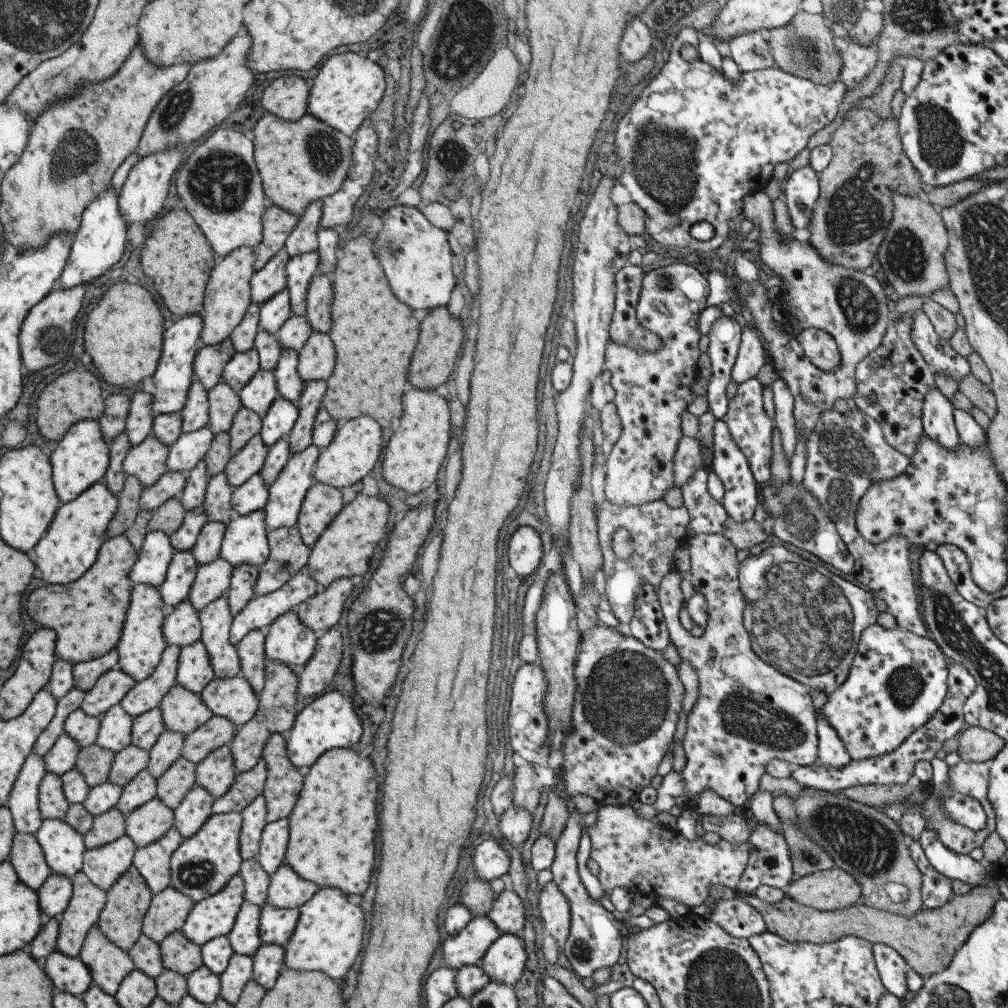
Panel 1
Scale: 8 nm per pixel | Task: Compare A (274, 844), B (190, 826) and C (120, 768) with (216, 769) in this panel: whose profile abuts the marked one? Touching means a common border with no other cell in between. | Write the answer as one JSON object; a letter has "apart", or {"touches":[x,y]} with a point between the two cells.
{"A":"apart","B":{"touches":[204,791]},"C":"apart"}

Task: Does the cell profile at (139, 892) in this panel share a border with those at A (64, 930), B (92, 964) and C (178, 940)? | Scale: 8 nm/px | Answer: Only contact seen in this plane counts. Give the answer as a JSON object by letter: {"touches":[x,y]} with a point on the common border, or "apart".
{"A":{"touches":[101,909]},"B":{"touches":[108,939]},"C":"apart"}

